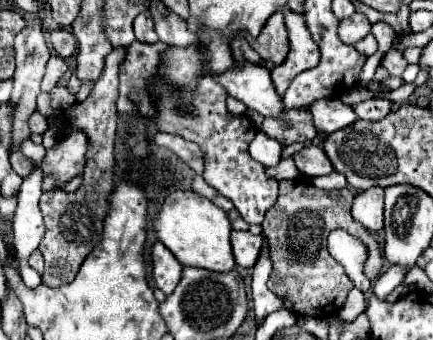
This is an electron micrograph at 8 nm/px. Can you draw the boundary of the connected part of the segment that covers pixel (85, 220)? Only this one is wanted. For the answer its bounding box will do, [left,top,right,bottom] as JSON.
[40,48,122,286]

